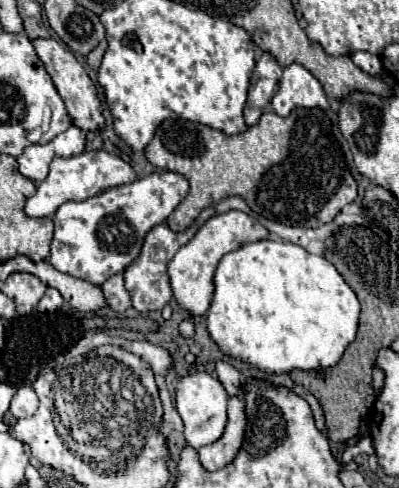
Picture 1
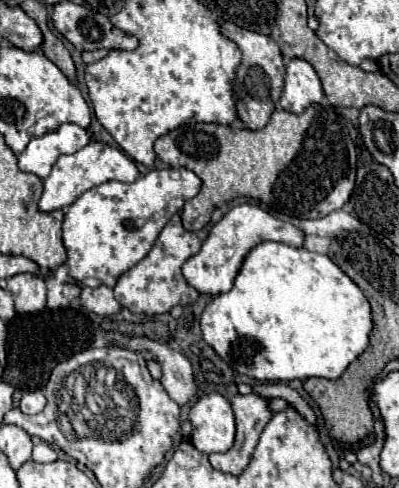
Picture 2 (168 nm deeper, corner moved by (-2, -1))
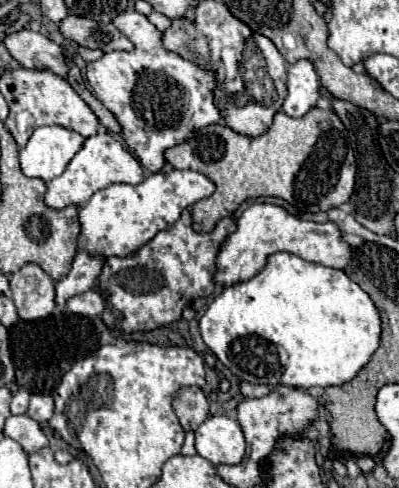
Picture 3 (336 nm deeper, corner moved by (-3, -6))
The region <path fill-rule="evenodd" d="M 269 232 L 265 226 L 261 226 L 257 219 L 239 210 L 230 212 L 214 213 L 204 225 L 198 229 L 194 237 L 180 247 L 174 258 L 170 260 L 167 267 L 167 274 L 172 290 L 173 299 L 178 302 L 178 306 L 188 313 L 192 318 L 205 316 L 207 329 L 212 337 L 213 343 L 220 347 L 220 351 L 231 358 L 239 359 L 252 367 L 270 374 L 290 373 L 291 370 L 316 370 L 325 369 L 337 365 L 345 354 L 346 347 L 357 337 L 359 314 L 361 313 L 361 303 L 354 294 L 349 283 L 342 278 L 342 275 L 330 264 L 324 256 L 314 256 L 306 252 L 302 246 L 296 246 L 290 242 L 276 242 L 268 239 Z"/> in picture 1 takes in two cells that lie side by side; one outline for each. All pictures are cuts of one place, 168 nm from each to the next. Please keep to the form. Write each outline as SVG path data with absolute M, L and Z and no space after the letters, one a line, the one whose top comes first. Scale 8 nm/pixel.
M230 210L230 212L214 213L198 229L194 237L180 247L168 263L167 274L173 299L184 312L188 313L188 317L196 319L196 317L205 316L214 293L213 278L220 259L228 252L268 237L269 232L265 226L261 226L257 219L245 212Z
M257 240L228 252L214 274L214 293L205 314L213 343L231 358L270 374L291 370L316 370L337 365L346 347L357 337L361 303L349 283L324 256L314 256L302 246L276 240Z

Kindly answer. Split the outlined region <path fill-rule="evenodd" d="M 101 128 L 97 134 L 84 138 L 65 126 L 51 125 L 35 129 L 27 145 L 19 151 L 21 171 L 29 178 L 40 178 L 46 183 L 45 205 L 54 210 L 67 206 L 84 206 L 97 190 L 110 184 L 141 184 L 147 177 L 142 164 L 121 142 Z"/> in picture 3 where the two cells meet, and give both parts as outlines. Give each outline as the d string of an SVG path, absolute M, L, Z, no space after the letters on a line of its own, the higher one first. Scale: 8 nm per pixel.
M65 126L39 127L19 151L21 171L29 178L50 182L65 171L85 140L79 132Z
M101 128L97 134L86 138L83 148L71 158L65 171L50 182L46 182L45 205L54 210L62 210L67 206L84 206L97 190L107 188L110 184L141 184L147 177L142 164L132 155L121 142L109 135L110 132Z

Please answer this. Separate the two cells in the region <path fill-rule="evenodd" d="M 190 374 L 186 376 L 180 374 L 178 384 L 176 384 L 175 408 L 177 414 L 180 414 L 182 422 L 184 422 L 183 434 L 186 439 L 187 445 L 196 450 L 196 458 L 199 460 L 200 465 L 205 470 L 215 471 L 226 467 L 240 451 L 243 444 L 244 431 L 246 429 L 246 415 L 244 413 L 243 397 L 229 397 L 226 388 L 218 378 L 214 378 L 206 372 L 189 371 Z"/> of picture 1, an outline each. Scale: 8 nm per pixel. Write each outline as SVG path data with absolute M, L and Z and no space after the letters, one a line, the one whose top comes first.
M190 370L189 373L186 376L183 373L180 374L180 379L176 384L175 408L184 422L183 434L187 445L197 450L197 448L218 441L218 438L221 438L224 433L229 395L218 378L214 378L206 372Z
M229 397L224 433L218 441L196 450L196 458L205 470L215 471L226 467L240 451L246 429L243 397Z

